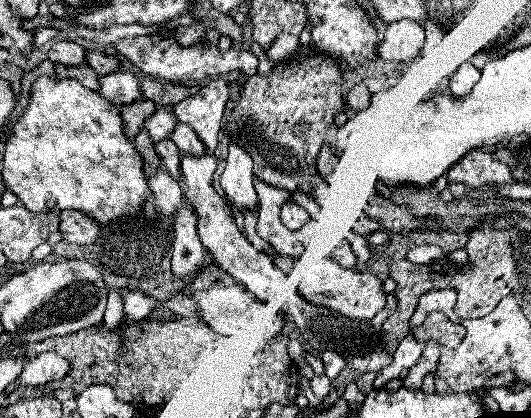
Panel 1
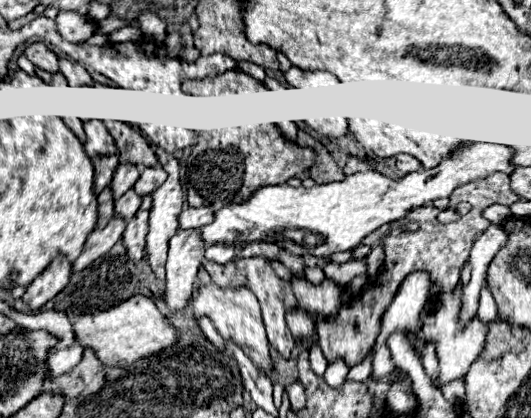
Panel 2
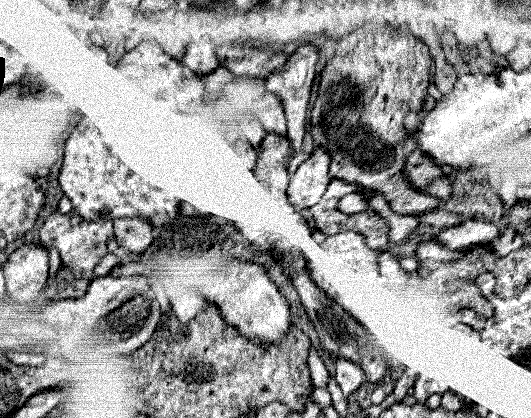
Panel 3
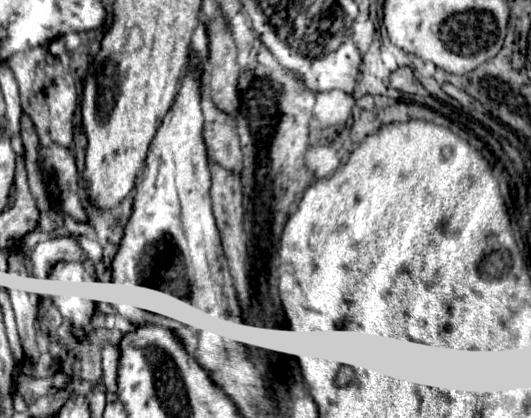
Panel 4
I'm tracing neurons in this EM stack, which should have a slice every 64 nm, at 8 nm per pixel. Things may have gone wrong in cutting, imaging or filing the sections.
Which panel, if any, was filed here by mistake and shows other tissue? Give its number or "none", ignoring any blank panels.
4

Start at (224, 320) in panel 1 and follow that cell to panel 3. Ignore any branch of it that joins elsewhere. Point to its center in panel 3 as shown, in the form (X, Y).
(243, 293)

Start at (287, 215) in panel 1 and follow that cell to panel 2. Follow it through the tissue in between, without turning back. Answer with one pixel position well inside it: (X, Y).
(221, 254)

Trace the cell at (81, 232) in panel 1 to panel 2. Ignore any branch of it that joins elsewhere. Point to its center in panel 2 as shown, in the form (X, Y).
(46, 286)

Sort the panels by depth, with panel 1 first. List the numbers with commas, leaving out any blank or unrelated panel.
1, 3, 2

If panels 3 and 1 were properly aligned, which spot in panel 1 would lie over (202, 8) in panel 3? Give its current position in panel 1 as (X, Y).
(137, 35)

